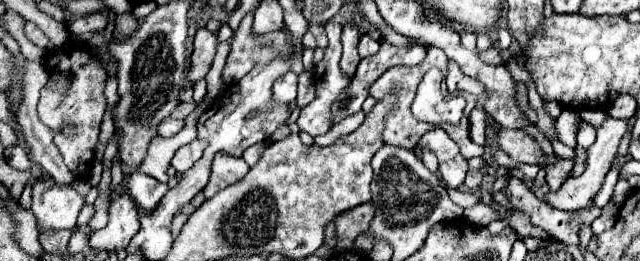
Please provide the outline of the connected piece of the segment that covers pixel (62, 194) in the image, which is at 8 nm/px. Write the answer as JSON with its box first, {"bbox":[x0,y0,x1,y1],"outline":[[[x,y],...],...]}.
{"bbox":[30,180,84,232],"outline":[[[44,180],[34,184],[32,188],[30,210],[36,216],[40,232],[72,230],[84,204],[84,196],[78,194],[72,186],[58,188],[52,182]]]}

